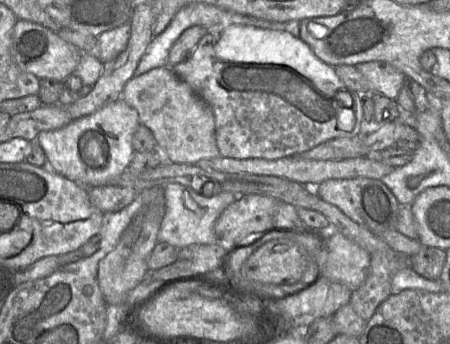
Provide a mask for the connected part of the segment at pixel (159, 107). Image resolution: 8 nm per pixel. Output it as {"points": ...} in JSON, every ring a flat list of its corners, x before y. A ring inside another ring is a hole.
{"points":[[170,67,134,76,126,83,121,99,137,111,140,123,152,132,157,146,171,163,194,165,200,160,220,157,210,106]]}

